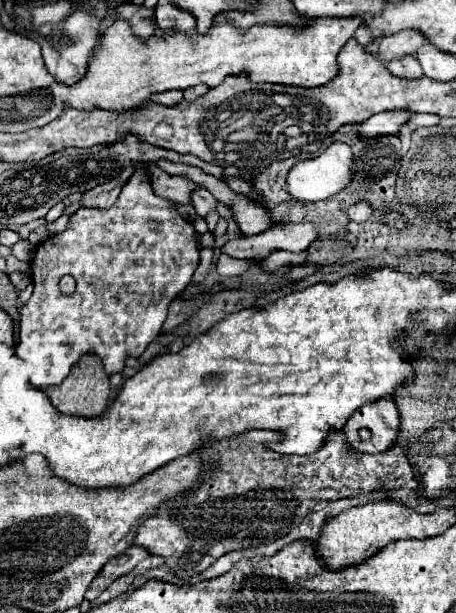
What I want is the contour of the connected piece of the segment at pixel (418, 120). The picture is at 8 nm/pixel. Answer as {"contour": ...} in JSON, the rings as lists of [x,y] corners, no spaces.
{"contour":[[[417,113],[412,116],[412,118],[406,123],[411,131],[414,131],[417,127],[420,126],[433,126],[437,125],[440,121],[440,117],[435,114],[427,113]]]}

